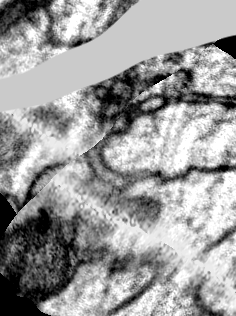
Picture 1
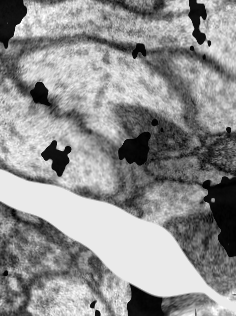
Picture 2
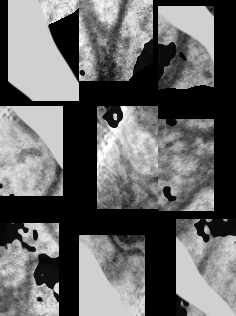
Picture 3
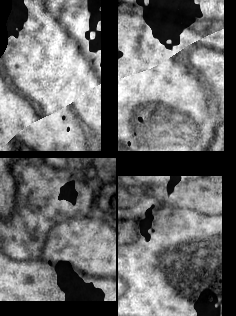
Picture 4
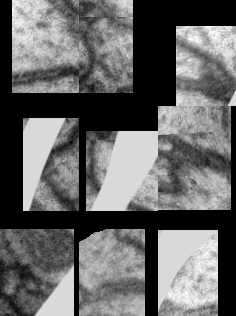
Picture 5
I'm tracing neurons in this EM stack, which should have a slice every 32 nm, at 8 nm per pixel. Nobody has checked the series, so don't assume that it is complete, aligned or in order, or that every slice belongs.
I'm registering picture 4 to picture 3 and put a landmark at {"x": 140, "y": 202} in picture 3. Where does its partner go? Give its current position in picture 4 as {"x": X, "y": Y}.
{"x": 122, "y": 192}

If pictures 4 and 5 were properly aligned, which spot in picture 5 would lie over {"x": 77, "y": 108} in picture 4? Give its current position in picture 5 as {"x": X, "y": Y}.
{"x": 204, "y": 306}

